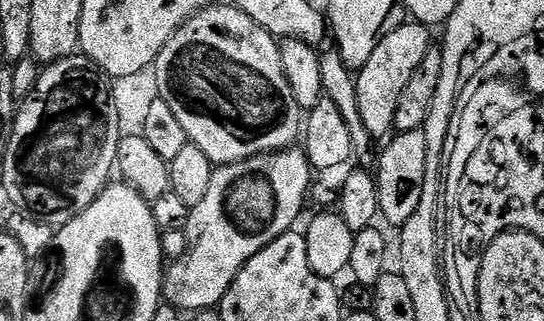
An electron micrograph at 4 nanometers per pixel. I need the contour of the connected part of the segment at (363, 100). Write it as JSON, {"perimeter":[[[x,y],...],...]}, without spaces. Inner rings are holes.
{"perimeter":[[[412,20],[406,23],[406,26],[394,25],[382,37],[375,52],[371,52],[371,60],[367,60],[367,64],[363,64],[363,68],[355,74],[359,117],[363,120],[363,128],[367,128],[369,137],[373,140],[381,137],[384,139],[390,133],[395,104],[399,104],[399,96],[403,96],[403,88],[407,88],[411,76],[415,76],[415,68],[419,68],[419,64],[431,50],[430,27]]]}

